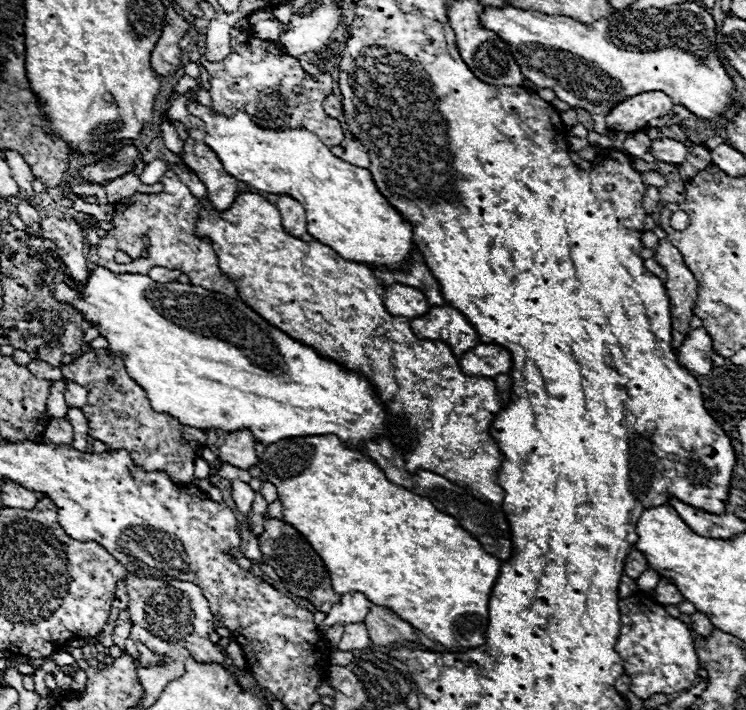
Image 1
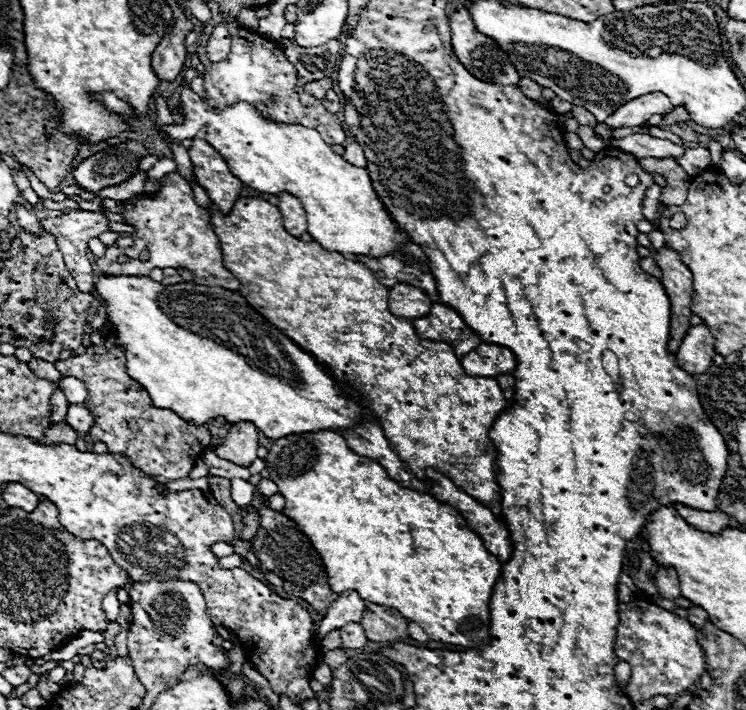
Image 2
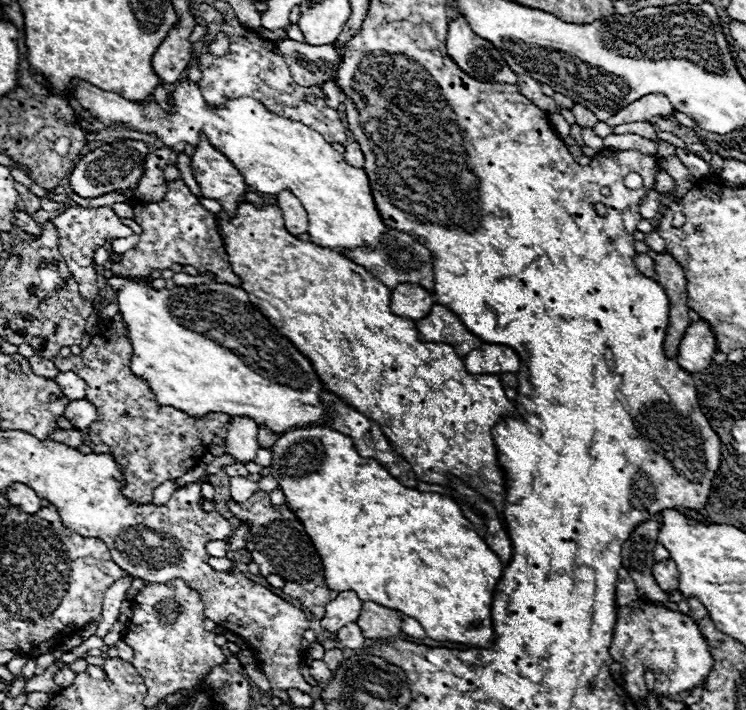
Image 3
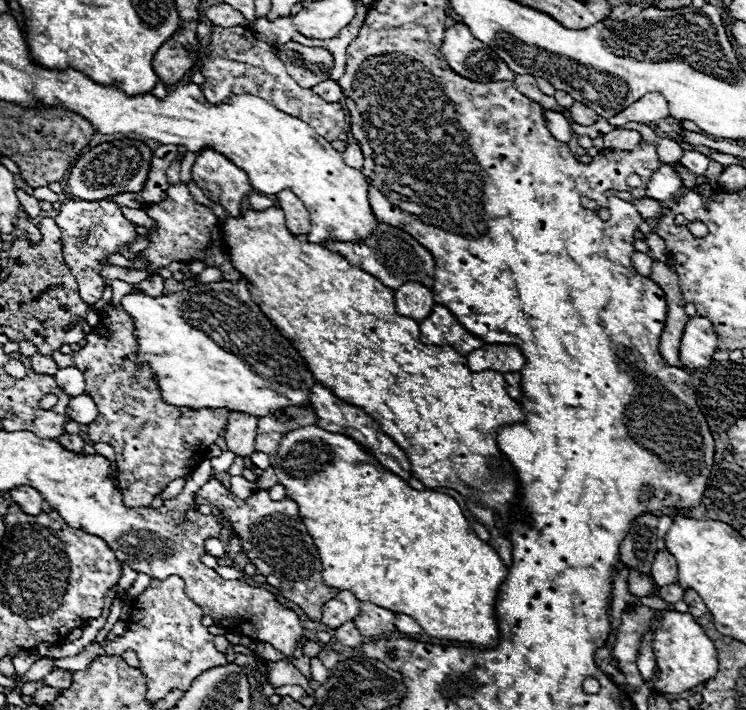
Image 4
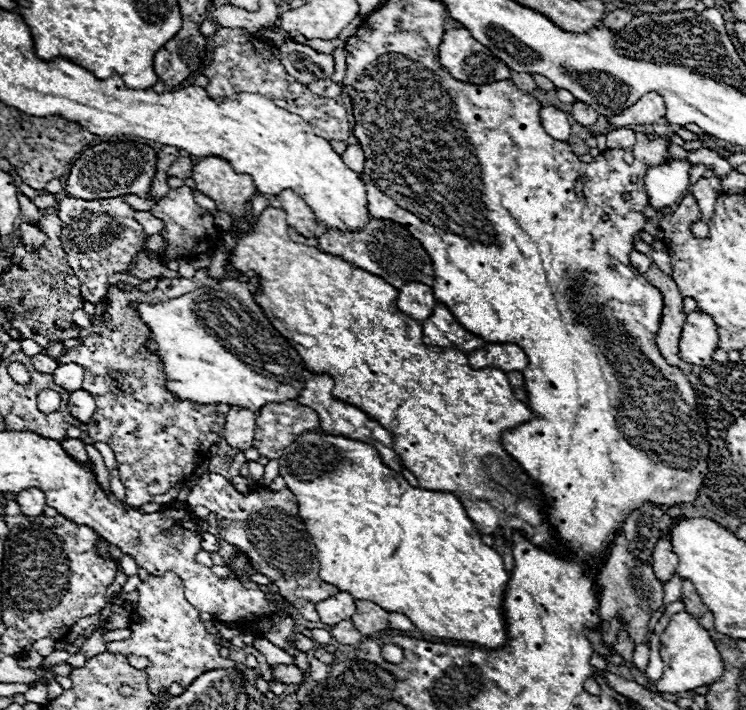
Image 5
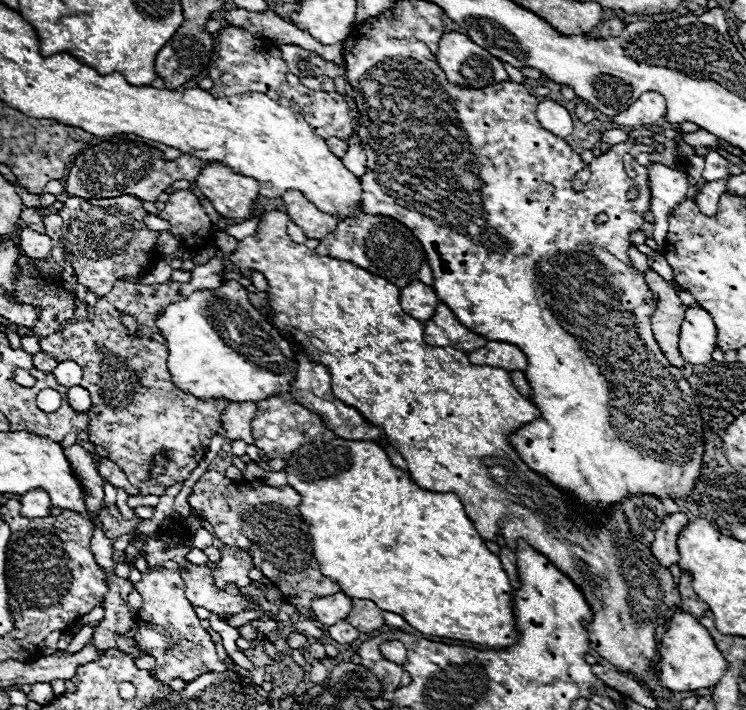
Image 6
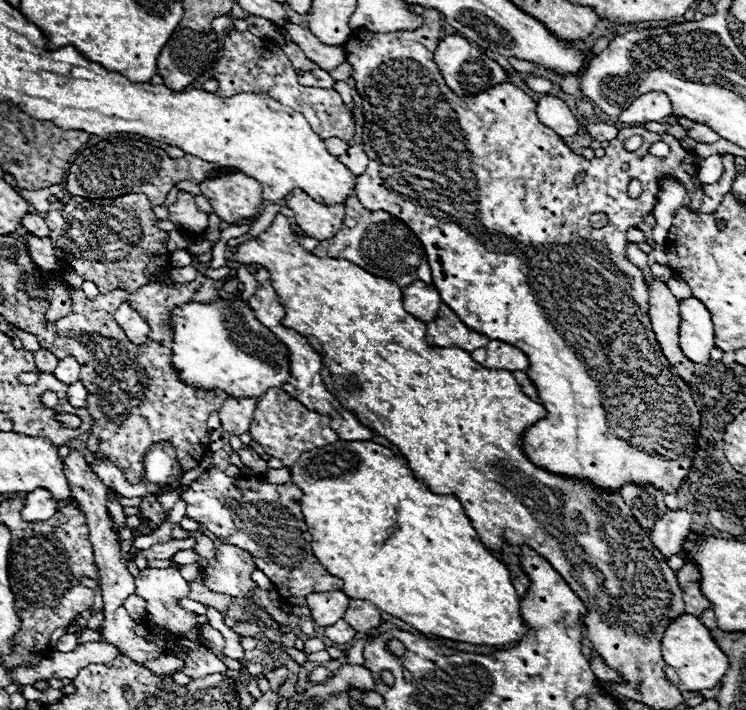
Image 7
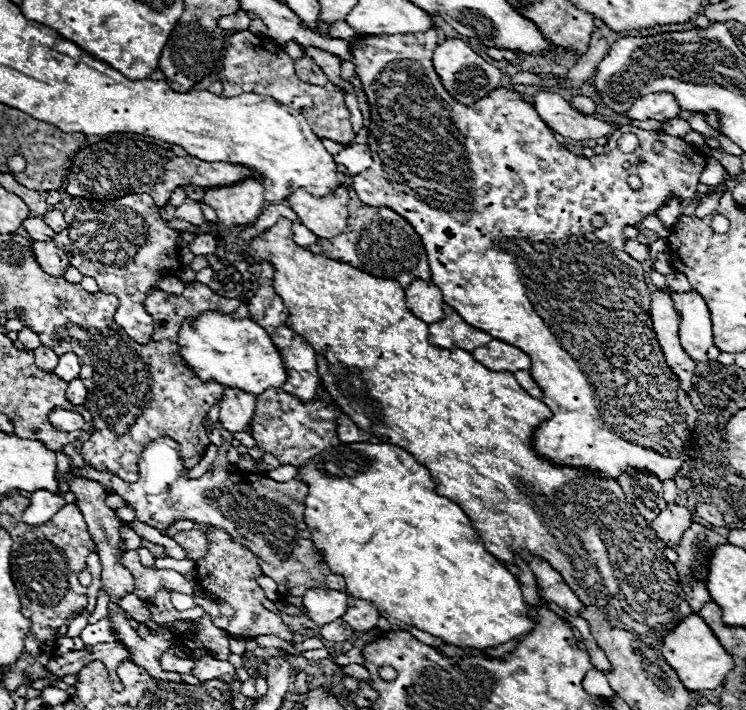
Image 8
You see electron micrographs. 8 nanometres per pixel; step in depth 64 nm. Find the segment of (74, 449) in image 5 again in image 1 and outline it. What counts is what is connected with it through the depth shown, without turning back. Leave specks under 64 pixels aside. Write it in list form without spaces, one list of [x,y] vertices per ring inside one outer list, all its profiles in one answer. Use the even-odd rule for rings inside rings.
[[[50,418],[48,428],[44,432],[44,438],[52,444],[70,444],[74,436],[74,430],[66,418]]]

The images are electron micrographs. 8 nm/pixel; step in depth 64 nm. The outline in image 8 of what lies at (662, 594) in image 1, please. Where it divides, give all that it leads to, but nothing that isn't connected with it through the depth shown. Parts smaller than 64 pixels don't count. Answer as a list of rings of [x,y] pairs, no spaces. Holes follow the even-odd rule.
[[[666,504],[666,508],[652,522],[652,530],[656,532],[658,540],[664,546],[676,548],[678,542],[680,542],[680,536],[686,532],[686,528],[690,524],[692,524],[692,516],[690,516],[690,512],[684,506]]]

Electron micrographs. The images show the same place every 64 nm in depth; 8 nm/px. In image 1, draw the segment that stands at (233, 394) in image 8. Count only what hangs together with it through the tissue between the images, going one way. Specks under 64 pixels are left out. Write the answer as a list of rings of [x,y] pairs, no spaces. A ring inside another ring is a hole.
[[[236,430],[236,432],[230,432],[224,440],[224,444],[220,446],[220,452],[218,452],[218,458],[222,462],[228,462],[236,468],[242,468],[242,470],[250,470],[258,456],[256,456],[256,450],[254,450],[254,438],[248,430]]]

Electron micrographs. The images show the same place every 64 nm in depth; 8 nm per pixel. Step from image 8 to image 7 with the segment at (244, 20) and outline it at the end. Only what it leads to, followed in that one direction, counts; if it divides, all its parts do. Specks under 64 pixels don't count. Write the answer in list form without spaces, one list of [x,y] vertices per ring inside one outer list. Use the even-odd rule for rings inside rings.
[[[218,16],[212,20],[212,30],[216,34],[228,30],[228,28],[240,28],[240,30],[246,30],[246,22],[240,20],[240,18],[232,18],[232,16]]]

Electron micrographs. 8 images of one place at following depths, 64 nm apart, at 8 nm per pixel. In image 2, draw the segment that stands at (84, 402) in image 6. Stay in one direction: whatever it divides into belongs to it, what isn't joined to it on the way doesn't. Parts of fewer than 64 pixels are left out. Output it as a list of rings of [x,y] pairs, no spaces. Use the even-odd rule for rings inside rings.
[[[70,404],[68,406],[68,412],[66,412],[66,422],[76,430],[78,434],[78,440],[76,443],[76,448],[82,452],[88,451],[88,446],[86,442],[86,434],[92,426],[92,414],[86,410],[84,404]]]

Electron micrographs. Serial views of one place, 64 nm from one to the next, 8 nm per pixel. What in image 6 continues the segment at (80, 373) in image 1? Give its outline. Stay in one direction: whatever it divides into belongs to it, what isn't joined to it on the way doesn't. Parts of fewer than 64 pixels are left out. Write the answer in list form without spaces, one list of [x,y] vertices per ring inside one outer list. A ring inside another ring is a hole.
[[[220,252],[204,264],[194,266],[194,276],[188,282],[168,280],[164,284],[136,286],[118,280],[114,288],[98,298],[96,306],[88,308],[88,320],[66,320],[62,332],[52,334],[40,342],[48,356],[60,360],[76,360],[88,380],[82,386],[88,388],[94,404],[88,412],[88,434],[94,446],[104,446],[110,452],[110,460],[120,466],[128,482],[138,488],[138,496],[162,496],[178,482],[184,482],[190,472],[204,460],[208,444],[214,434],[222,428],[220,416],[228,406],[226,400],[200,400],[174,386],[168,376],[166,356],[168,348],[162,344],[154,318],[160,308],[188,298],[194,290],[214,290],[222,284],[222,258]],[[128,312],[136,316],[140,324],[138,338],[130,336],[120,316]],[[88,382],[88,384],[86,384]],[[162,450],[168,453],[169,466],[159,476],[150,476],[154,457]],[[190,466],[190,470],[186,470]],[[174,483],[174,484],[172,484]]]

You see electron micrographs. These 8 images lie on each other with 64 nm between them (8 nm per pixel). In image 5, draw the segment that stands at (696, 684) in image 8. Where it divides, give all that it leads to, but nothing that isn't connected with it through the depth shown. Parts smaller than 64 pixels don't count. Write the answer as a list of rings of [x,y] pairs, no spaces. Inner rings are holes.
[[[678,612],[670,618],[666,630],[660,634],[660,656],[666,666],[664,676],[660,678],[660,692],[676,694],[698,686],[708,686],[724,672],[720,652],[716,650],[710,634],[688,612]]]

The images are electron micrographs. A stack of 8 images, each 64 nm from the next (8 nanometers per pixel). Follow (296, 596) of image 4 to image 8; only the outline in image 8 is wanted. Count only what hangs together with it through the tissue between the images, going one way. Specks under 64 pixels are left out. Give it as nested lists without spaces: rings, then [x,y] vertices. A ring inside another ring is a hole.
[[[160,438],[154,440],[148,448],[152,450],[144,454],[146,462],[142,462],[140,480],[134,484],[134,492],[128,482],[120,480],[120,476],[104,476],[106,472],[96,468],[80,468],[76,474],[98,480],[108,490],[108,494],[122,496],[128,506],[134,508],[136,518],[156,530],[164,530],[174,518],[178,518],[228,532],[232,540],[244,544],[244,548],[252,548],[252,552],[260,556],[262,572],[270,576],[278,586],[286,586],[284,592],[292,596],[302,598],[308,588],[332,588],[346,592],[344,578],[330,572],[322,556],[316,552],[310,530],[304,524],[302,510],[308,492],[304,482],[296,478],[290,482],[274,482],[266,474],[248,474],[248,478],[242,478],[240,474],[228,474],[226,470],[218,468],[208,470],[196,480],[190,480],[174,440]]]

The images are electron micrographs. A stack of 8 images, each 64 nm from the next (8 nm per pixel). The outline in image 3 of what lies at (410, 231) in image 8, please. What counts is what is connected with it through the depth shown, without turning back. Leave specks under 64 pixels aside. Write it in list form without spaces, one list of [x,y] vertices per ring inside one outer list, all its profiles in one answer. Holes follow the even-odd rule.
[[[388,228],[388,234],[382,236],[380,248],[368,252],[368,250],[344,250],[344,256],[350,258],[356,264],[362,264],[372,272],[382,284],[386,284],[390,290],[396,288],[398,284],[420,284],[424,290],[434,292],[434,272],[432,272],[432,254],[428,248],[424,248],[420,242],[416,242],[412,236],[406,232]]]

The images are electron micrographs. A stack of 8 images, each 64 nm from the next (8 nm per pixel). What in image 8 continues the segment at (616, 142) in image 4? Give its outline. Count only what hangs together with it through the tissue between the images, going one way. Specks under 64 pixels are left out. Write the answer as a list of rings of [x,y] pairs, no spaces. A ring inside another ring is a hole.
[[[538,90],[538,94],[532,98],[532,104],[538,116],[564,138],[598,140],[608,138],[612,132],[608,122],[596,120],[594,116],[586,116],[582,112],[574,112],[574,108],[558,94]]]

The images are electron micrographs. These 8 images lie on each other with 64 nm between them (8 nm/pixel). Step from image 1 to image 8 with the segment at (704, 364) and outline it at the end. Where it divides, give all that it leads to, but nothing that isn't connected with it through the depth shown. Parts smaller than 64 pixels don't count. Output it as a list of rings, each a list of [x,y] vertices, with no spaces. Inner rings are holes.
[[[698,292],[672,294],[676,312],[680,312],[680,346],[692,360],[708,362],[708,348],[714,346],[710,310]]]

